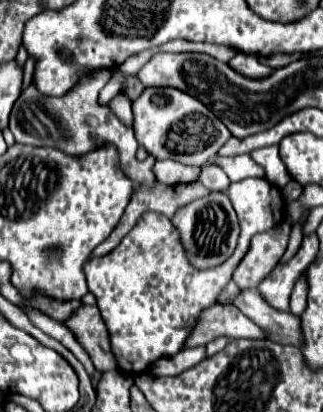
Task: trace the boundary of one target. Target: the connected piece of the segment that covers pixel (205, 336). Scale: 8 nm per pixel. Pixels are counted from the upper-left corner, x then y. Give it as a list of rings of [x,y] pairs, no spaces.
[[[214,304],[202,312],[198,326],[186,342],[186,348],[194,344],[208,344],[206,350],[210,356],[220,352],[230,342],[228,338],[252,338],[250,330],[252,322],[238,308],[234,308],[234,304]]]

